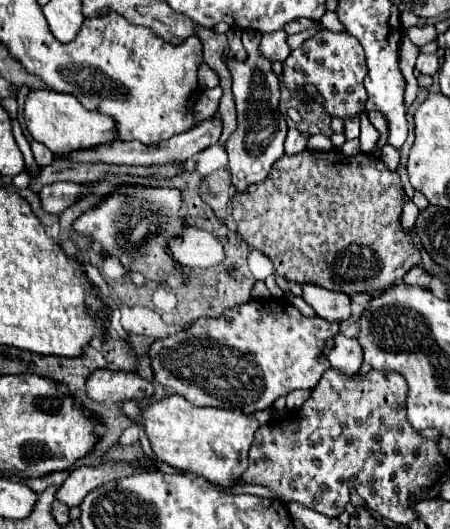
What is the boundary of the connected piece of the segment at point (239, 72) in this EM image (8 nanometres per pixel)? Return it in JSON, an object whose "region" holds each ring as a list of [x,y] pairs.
{"region":[[[243,32],[243,46],[249,52],[249,58],[245,62],[227,60],[227,68],[233,74],[237,128],[225,142],[225,150],[229,154],[231,180],[237,192],[243,192],[249,184],[265,180],[273,162],[285,154],[283,142],[287,136],[287,120],[279,110],[279,78],[273,74],[271,62],[259,52],[259,40],[261,32]]]}

